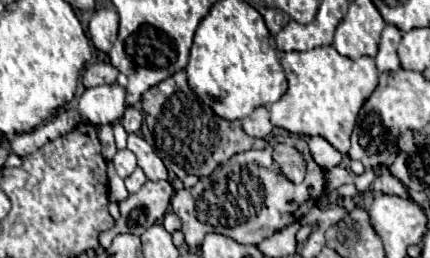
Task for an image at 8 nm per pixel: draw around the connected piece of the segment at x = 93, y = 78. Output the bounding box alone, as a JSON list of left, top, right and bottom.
[82,62,118,88]

